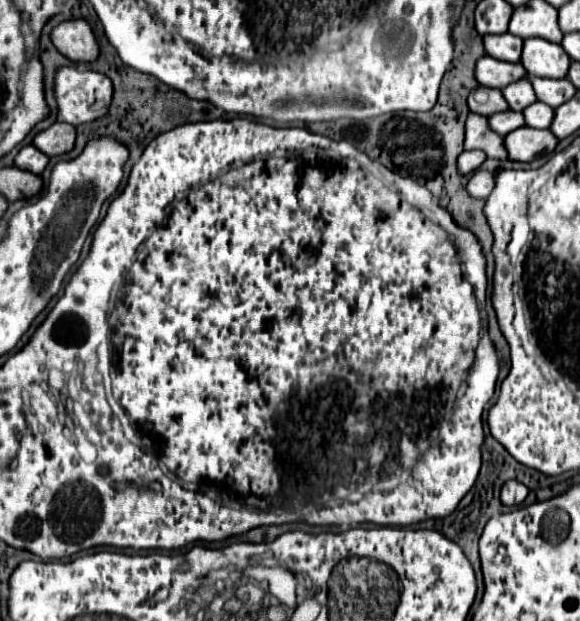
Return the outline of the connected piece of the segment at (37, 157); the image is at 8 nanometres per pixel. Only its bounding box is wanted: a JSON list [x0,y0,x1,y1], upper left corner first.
[16,146,50,174]

